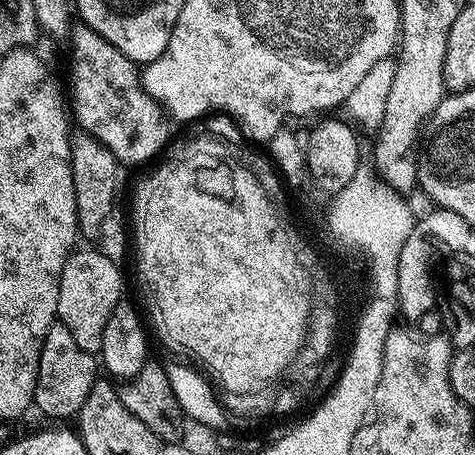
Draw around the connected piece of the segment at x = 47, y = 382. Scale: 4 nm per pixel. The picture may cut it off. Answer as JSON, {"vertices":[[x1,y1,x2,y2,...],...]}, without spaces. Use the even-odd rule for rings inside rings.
{"vertices":[[54,321,51,329,47,329,47,337,43,341,43,349,39,357,37,380,33,390,33,407,41,410,45,415,55,419,69,419,78,414,87,401,87,393,91,393,91,385,95,385,99,378,99,363,94,355,79,349,75,337,60,321]]}

